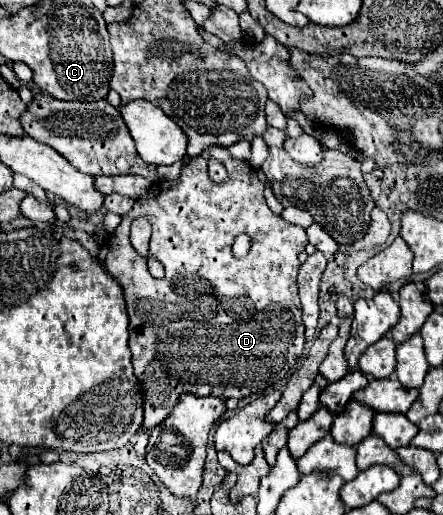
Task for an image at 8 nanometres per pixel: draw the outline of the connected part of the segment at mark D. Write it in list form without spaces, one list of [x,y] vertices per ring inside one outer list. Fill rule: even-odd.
[[[212,144],[208,148],[204,148],[204,152],[194,158],[192,162],[184,164],[180,176],[176,180],[160,180],[160,182],[154,182],[146,196],[138,198],[136,204],[132,206],[132,210],[122,216],[122,222],[120,226],[108,236],[106,240],[106,246],[110,246],[108,254],[106,254],[106,270],[116,276],[116,280],[122,284],[124,288],[124,298],[126,298],[126,304],[128,304],[128,316],[130,316],[130,350],[132,350],[132,366],[134,366],[134,374],[136,378],[140,380],[142,384],[142,396],[144,396],[144,424],[142,424],[142,430],[150,430],[154,428],[156,424],[160,424],[164,420],[164,416],[168,416],[168,412],[172,410],[172,406],[176,404],[176,400],[180,398],[180,394],[184,392],[196,392],[198,396],[218,396],[218,398],[244,398],[244,396],[250,396],[254,392],[262,392],[266,390],[268,386],[276,384],[278,380],[286,378],[286,374],[296,366],[298,358],[302,356],[302,350],[304,350],[304,322],[302,322],[302,312],[300,312],[300,298],[298,298],[298,286],[296,286],[296,276],[298,276],[298,270],[300,270],[300,262],[298,262],[298,254],[304,250],[304,246],[308,244],[308,238],[306,238],[306,230],[302,226],[296,226],[296,224],[290,224],[286,220],[282,220],[280,216],[276,216],[266,200],[264,200],[264,184],[260,182],[258,174],[252,170],[252,166],[248,162],[242,162],[242,160],[236,160],[230,156],[228,148],[224,146],[218,146],[218,144]],[[210,158],[216,158],[220,160],[228,174],[230,174],[230,182],[226,184],[214,184],[210,178],[208,178],[208,160]],[[136,216],[144,216],[150,220],[152,224],[152,238],[150,238],[150,256],[158,258],[164,268],[166,268],[166,276],[162,280],[156,280],[150,276],[148,272],[148,262],[144,256],[140,256],[132,246],[130,246],[130,222],[136,218]],[[238,234],[248,234],[250,236],[250,252],[244,256],[244,258],[236,258],[232,254],[232,244],[234,244],[234,238]]]

